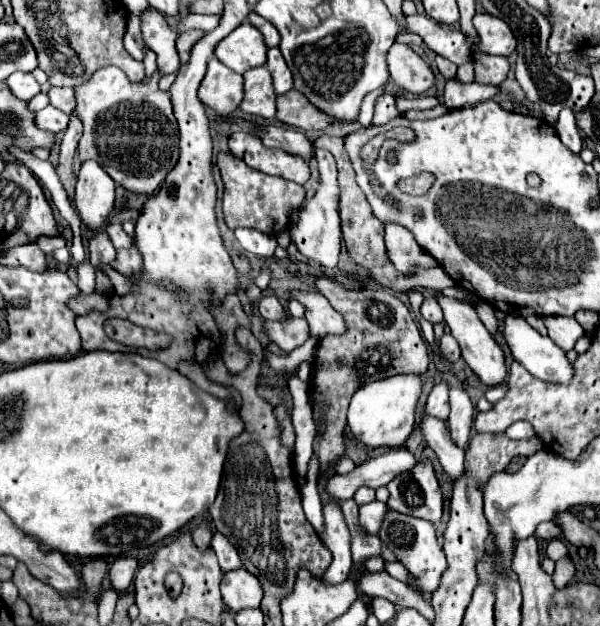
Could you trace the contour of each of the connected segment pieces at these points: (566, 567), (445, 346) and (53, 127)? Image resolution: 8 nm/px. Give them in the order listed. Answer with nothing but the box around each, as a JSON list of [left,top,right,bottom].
[[552,557,574,589],[440,333,460,363],[36,105,70,133]]

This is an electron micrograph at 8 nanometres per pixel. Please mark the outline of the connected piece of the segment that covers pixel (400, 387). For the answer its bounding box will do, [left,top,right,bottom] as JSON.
[348,375,422,449]

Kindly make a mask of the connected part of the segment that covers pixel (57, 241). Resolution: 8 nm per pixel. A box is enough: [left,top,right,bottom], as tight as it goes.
[36,237,66,255]

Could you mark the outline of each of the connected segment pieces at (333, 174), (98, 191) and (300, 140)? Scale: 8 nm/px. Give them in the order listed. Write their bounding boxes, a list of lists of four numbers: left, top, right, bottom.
[[291,149,342,267],[74,161,116,229],[258,125,312,159]]

